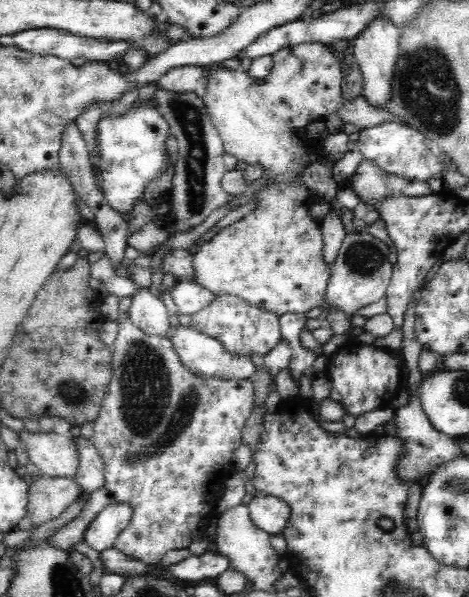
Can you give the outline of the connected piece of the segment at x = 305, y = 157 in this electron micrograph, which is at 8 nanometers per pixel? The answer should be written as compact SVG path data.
M300 43L294 46L280 49L277 53L272 55L273 67L271 72L265 80L251 79L248 72L241 71L241 69L229 70L229 69L215 69L215 73L206 80L207 90L204 96L204 105L210 120L213 122L215 129L218 131L221 138L224 152L229 155L233 155L237 161L243 161L246 165L259 164L263 168L262 176L265 179L265 185L261 185L261 189L257 191L252 199L255 202L254 209L231 223L229 226L221 228L212 238L204 242L201 249L197 251L195 256L192 257L192 267L194 282L198 283L208 289L216 296L220 295L232 295L238 298L243 298L245 302L249 302L250 305L257 306L258 309L264 309L268 313L273 313L278 317L285 315L285 313L307 313L314 307L319 307L325 300L325 289L327 289L327 279L329 279L329 265L325 264L323 260L323 242L321 241L321 228L320 222L313 216L311 216L311 207L316 203L319 203L319 197L316 192L311 190L307 184L301 179L303 171L310 166L313 161L318 161L323 158L322 143L319 143L317 139L309 137L307 133L307 126L314 124L315 122L323 122L326 119L326 115L329 113L337 113L339 109L345 107L345 97L343 97L341 84L343 79L343 72L341 69L340 60L336 58L322 43Z

